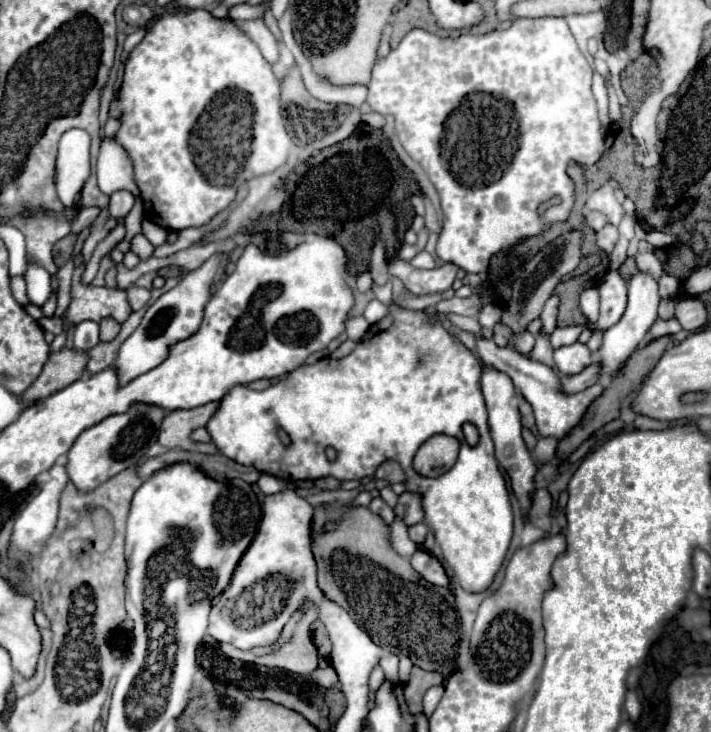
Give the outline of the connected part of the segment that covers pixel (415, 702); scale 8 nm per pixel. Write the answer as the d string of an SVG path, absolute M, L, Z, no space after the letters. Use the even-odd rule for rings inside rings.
M412 667L410 679L404 685L404 697L408 703L408 711L412 715L422 711L422 697L432 685L440 685L444 681L442 673L438 671L424 671L420 667Z

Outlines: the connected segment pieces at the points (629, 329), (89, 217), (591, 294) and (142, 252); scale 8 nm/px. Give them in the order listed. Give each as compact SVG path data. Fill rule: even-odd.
M638 273L630 279L628 283L628 307L626 307L626 313L624 317L614 325L610 327L608 331L604 331L604 339L602 339L602 345L600 349L594 353L594 359L598 359L598 365L600 365L600 375L606 375L606 377L616 377L622 367L626 365L628 357L640 347L640 343L644 341L644 335L646 331L650 329L650 325L658 319L658 303L660 303L660 295L658 295L658 283L644 275L644 273Z
M86 207L86 209L80 209L78 217L72 221L72 231L74 233L80 233L82 229L86 229L88 225L92 225L92 221L100 215L100 207Z
M590 287L580 295L580 309L590 323L598 319L598 289L596 287Z
M132 241L132 251L140 257L140 259L148 259L154 251L150 241Z

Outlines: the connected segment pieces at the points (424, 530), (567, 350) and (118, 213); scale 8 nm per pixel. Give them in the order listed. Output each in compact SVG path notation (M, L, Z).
M418 523L418 525L412 525L412 527L408 529L408 533L410 533L410 539L412 539L414 543L422 545L424 539L426 539L426 535L428 535L428 527L426 527L424 523Z
M572 343L554 351L554 363L562 375L574 375L592 363L592 353L586 345Z
M116 191L110 195L110 215L114 219L124 219L134 205L134 195L130 191Z

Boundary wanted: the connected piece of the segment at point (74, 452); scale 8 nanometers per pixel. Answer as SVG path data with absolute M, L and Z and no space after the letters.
M132 403L126 413L110 415L102 419L98 425L86 429L68 451L66 471L70 475L70 481L80 491L92 491L100 483L104 483L104 479L110 479L112 475L136 465L158 441L158 429L166 415L168 411L158 405Z

